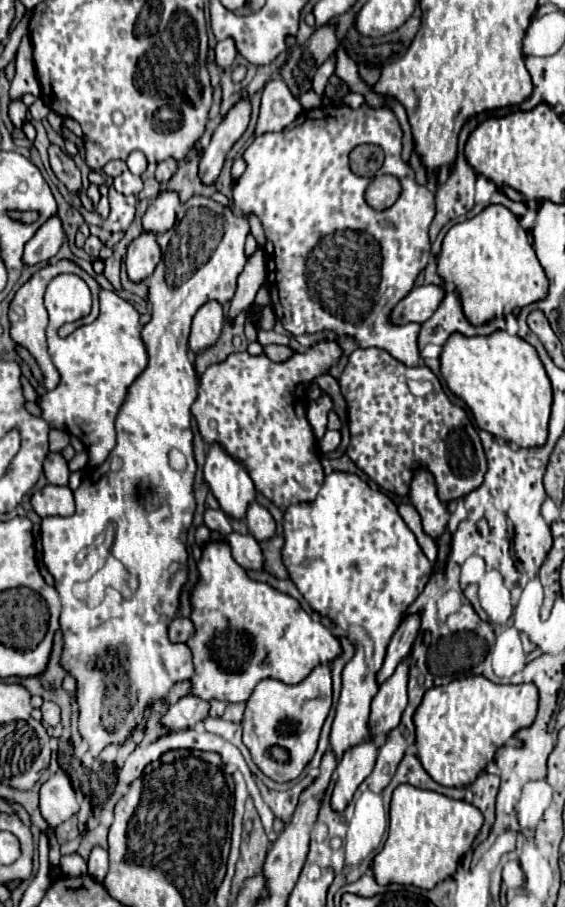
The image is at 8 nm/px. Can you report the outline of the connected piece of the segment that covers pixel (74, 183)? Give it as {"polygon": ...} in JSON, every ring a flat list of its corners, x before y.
{"polygon":[[54,144,50,146,48,152,50,152,50,166,56,178,68,188,68,192,78,194,82,190,82,180,80,180,80,170,76,168,74,160]]}

